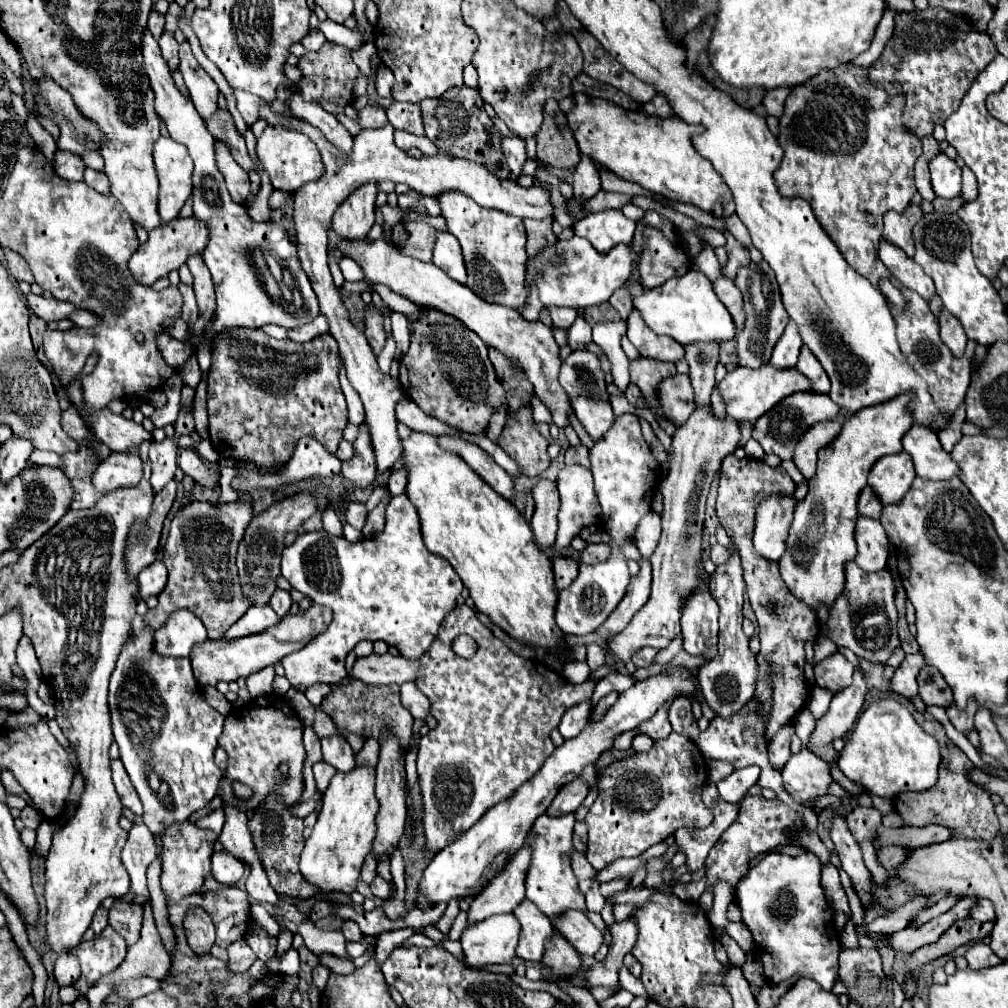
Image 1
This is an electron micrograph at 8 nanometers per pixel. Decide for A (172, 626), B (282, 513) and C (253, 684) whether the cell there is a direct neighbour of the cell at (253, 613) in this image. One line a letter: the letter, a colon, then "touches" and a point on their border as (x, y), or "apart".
A: apart
B: touches (259, 605)
C: apart

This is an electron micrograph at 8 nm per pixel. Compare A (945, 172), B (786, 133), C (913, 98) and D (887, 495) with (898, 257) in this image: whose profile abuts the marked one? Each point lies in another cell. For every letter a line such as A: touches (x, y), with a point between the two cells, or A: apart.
A: apart
B: touches (880, 260)
C: apart
D: apart

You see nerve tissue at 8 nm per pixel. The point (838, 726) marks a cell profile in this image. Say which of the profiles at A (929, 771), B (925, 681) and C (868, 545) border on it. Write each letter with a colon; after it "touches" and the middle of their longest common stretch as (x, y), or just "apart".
A: touches (854, 723)
B: apart
C: apart

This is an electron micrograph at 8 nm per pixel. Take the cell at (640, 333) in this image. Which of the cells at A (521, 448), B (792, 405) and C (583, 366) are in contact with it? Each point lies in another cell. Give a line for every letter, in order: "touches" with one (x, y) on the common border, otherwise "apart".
A: apart
B: apart
C: apart

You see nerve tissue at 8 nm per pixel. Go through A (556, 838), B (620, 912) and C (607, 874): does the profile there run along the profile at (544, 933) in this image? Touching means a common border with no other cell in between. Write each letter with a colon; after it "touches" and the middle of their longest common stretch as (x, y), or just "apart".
A: touches (539, 909)
B: apart
C: apart

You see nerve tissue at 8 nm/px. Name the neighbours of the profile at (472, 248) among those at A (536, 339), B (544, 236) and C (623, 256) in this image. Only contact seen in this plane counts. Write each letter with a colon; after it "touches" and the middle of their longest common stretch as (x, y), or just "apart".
A: touches (486, 300)
B: touches (526, 238)
C: touches (525, 272)

